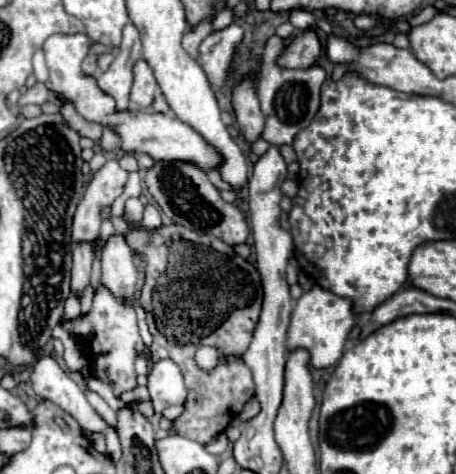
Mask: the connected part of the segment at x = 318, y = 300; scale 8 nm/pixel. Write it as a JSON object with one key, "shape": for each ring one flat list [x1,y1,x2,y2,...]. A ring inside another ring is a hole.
{"shape":[[313,285,309,291,301,295,297,301,293,315,291,315,291,325,287,331,287,349,297,349,305,347,311,353,311,365,317,369,323,367,333,367,341,355,345,341,349,339,349,333,353,327,359,325,361,315,353,311,353,301,345,297,337,297,335,293]]}

